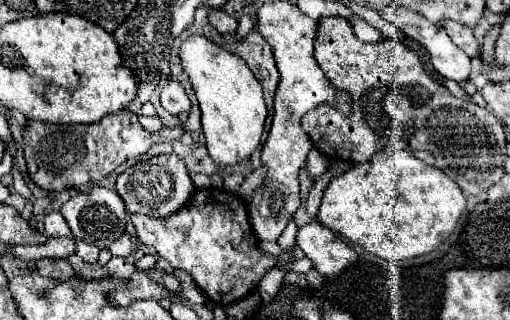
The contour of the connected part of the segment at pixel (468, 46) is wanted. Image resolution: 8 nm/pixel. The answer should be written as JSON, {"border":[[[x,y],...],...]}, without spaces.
{"border":[[[442,22],[442,28],[452,38],[452,42],[458,44],[472,60],[480,58],[478,42],[476,42],[476,38],[474,38],[474,34],[472,34],[472,30],[468,26],[462,26],[460,22]]]}

